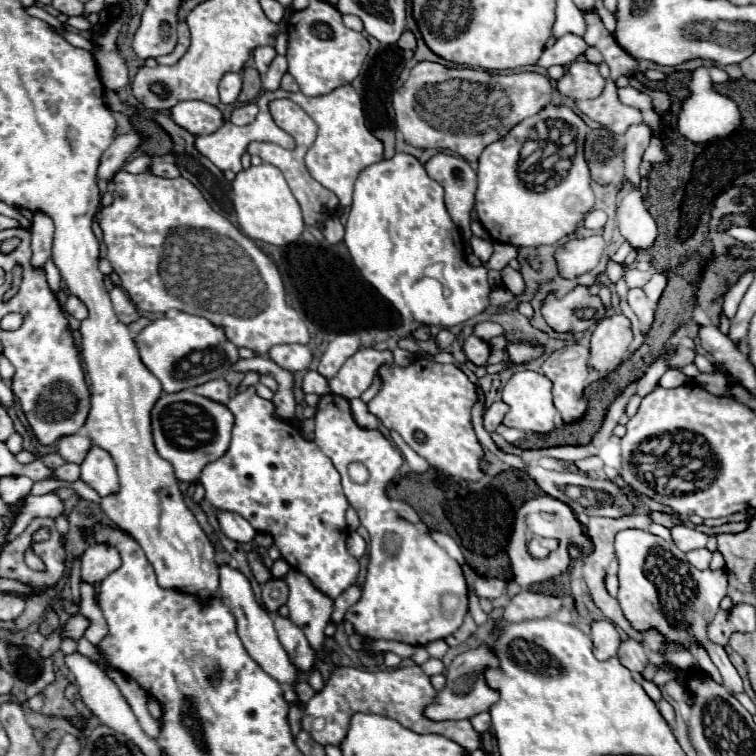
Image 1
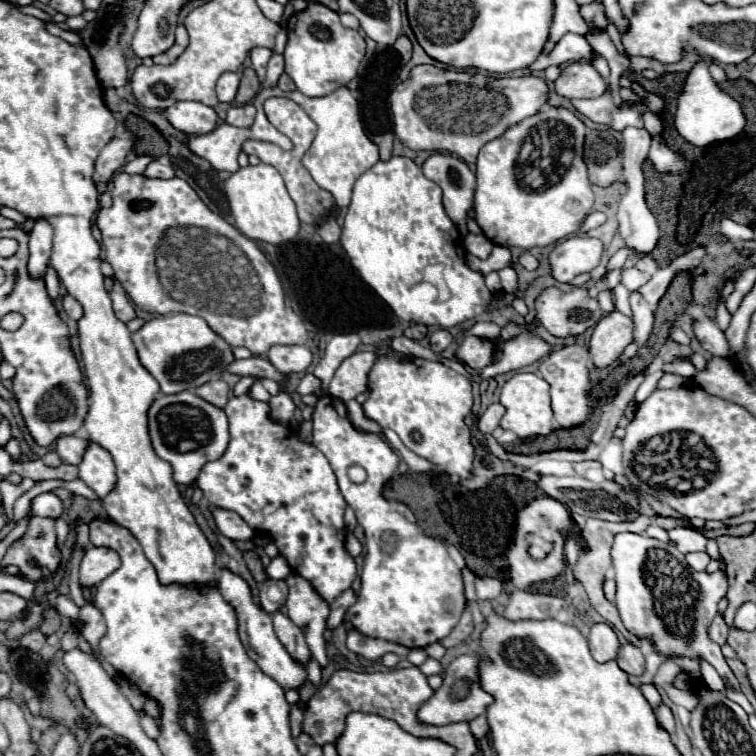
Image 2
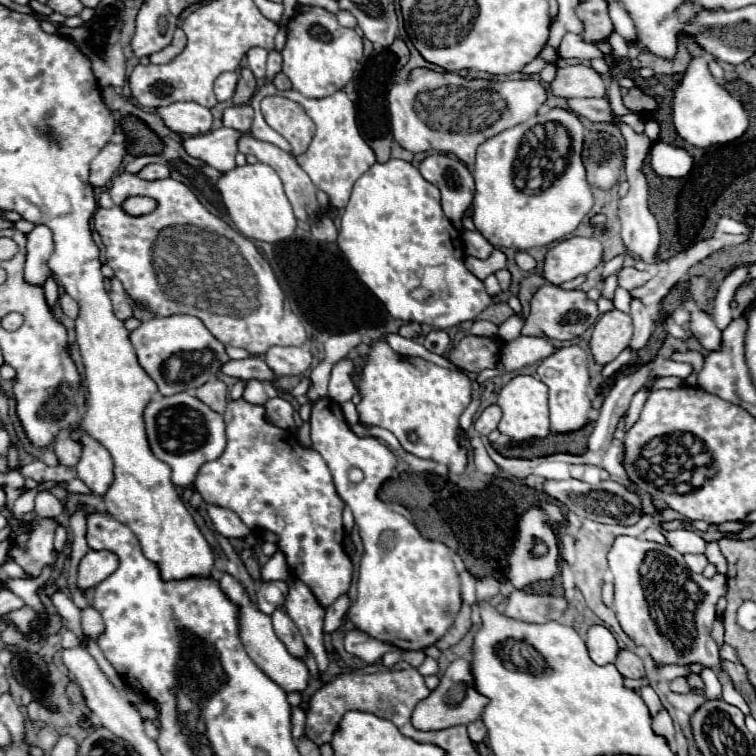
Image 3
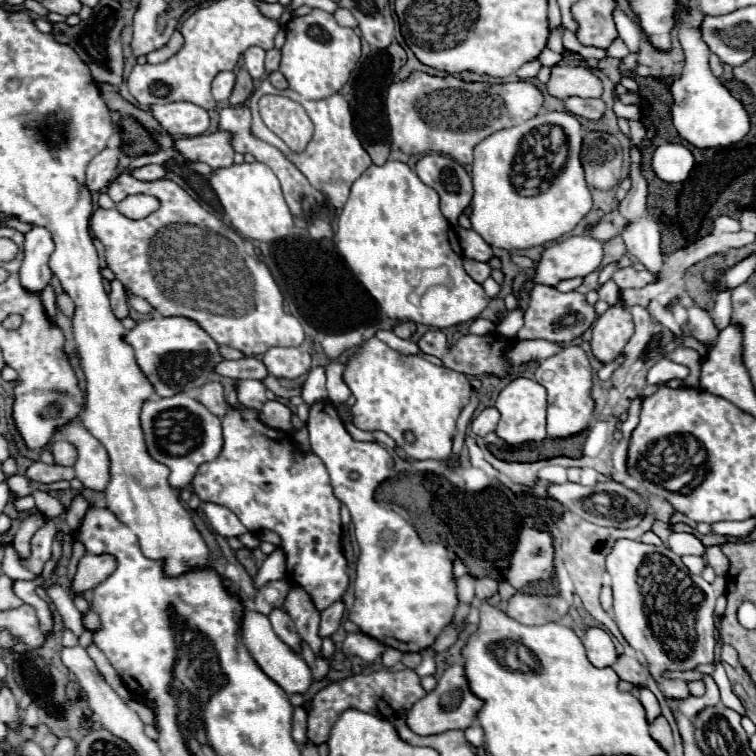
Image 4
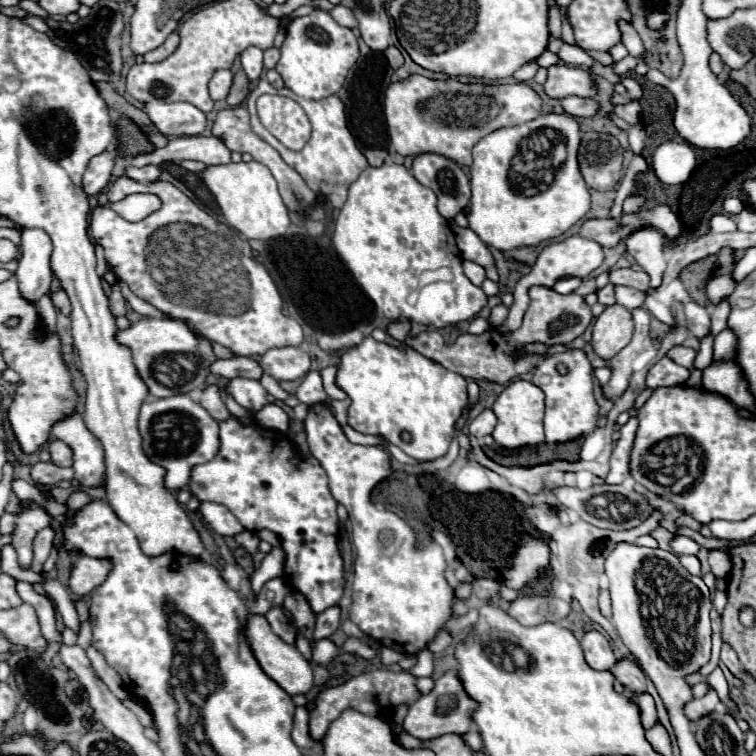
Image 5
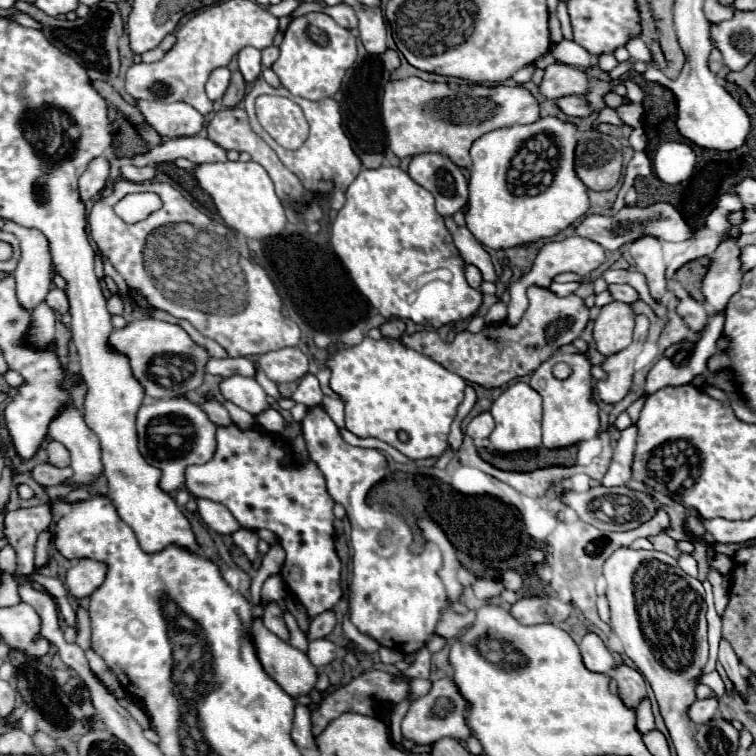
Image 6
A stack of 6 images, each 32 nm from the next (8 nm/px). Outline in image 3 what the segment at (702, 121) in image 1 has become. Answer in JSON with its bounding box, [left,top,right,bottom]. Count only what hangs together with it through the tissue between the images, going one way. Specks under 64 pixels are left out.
[674,34,748,148]

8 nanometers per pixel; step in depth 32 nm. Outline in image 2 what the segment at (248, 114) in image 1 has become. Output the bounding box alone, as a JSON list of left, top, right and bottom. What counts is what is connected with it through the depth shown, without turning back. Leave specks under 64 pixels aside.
[226,104,256,128]

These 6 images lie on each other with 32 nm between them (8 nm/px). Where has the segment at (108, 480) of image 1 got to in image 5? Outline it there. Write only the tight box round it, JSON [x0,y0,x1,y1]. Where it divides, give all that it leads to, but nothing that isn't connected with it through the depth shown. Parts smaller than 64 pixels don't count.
[50,412,104,486]

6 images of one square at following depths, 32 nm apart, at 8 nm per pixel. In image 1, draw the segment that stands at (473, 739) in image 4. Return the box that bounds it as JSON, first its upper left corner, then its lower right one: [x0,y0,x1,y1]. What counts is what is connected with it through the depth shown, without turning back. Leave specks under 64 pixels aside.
[470,712,490,736]

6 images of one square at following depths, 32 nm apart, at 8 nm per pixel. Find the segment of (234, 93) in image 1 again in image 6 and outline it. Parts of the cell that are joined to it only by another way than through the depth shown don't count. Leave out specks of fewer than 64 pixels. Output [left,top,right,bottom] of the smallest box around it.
[206,68,230,100]

